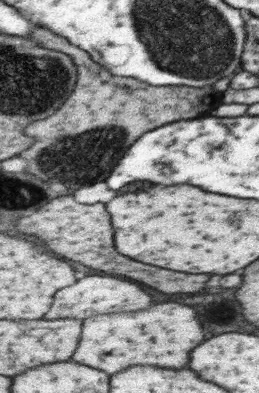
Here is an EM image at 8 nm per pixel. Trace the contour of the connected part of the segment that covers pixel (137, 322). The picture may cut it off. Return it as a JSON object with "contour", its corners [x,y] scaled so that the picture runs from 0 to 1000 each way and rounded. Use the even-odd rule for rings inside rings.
{"contour":[[[633,768],[579,779],[556,794],[344,804],[317,817],[309,873],[270,916],[324,931],[355,931],[425,957],[517,926],[587,926],[687,941],[726,926],[734,896],[780,870],[780,860],[780,830],[757,809],[757,789],[710,774]]]}

